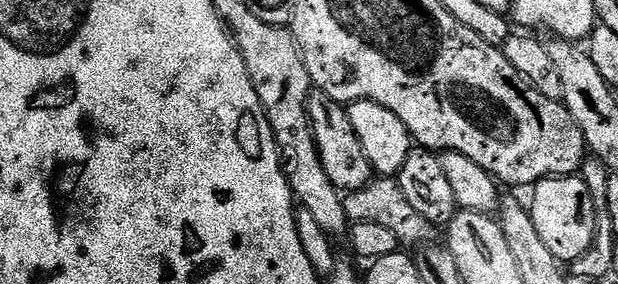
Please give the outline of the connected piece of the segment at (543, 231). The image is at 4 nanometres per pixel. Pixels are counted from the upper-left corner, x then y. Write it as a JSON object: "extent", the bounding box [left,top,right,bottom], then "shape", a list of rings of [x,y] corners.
{"extent":[530,174,598,265],"shape":[[[579,174],[558,175],[550,179],[544,179],[531,188],[530,194],[532,194],[530,210],[534,221],[534,229],[538,229],[542,241],[550,248],[550,253],[554,253],[554,257],[560,259],[561,264],[571,265],[575,259],[582,257],[582,253],[586,253],[593,243],[597,242],[596,215],[598,215],[598,208],[590,197],[590,189],[584,184],[584,180]]]}

